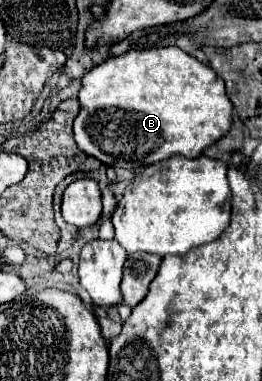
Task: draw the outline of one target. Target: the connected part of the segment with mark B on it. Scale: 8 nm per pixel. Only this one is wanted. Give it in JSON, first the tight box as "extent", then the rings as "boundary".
{"extent":[74,47,232,169],"boundary":[[[178,47],[128,51],[118,57],[108,57],[82,77],[78,101],[80,113],[74,119],[74,139],[78,149],[102,163],[112,163],[114,167],[124,169],[148,167],[170,159],[172,155],[194,159],[230,129],[232,115],[232,103],[224,91],[224,81],[212,67],[184,51],[178,51]]]}

